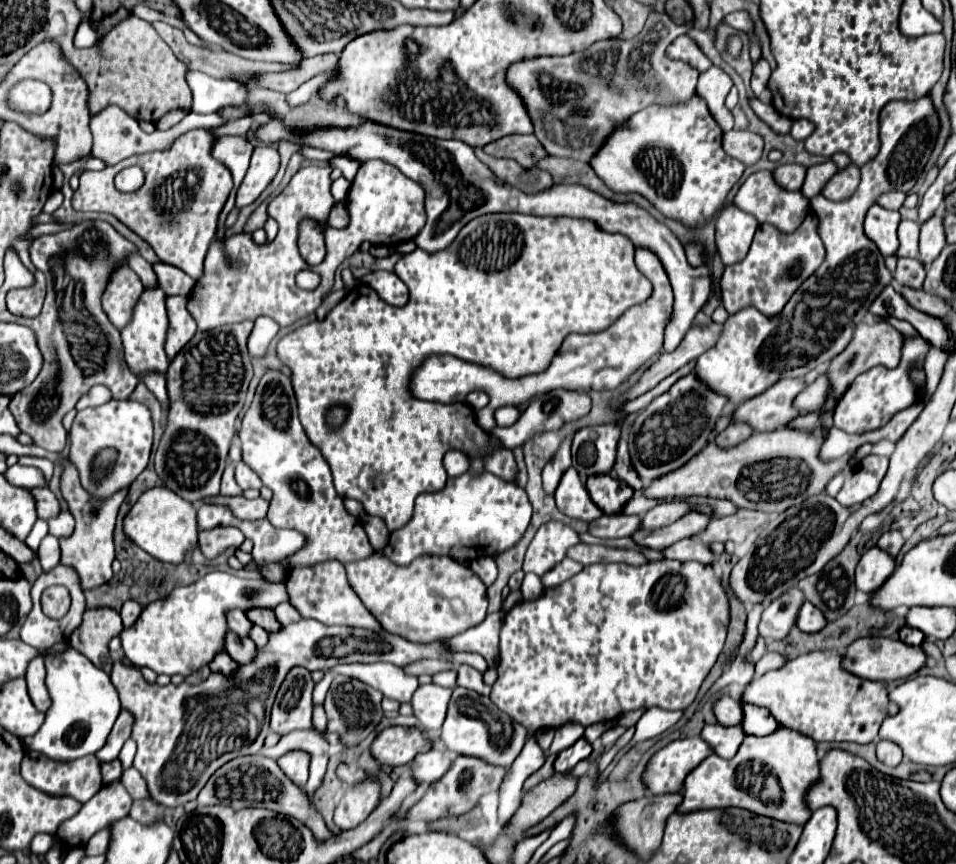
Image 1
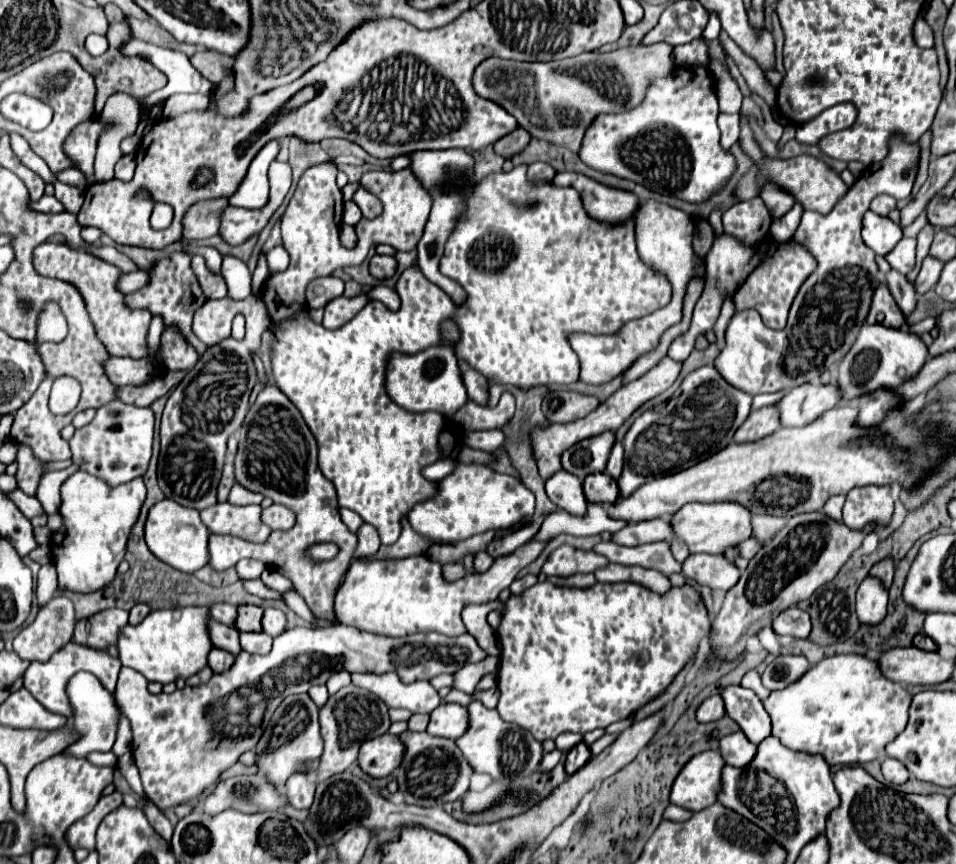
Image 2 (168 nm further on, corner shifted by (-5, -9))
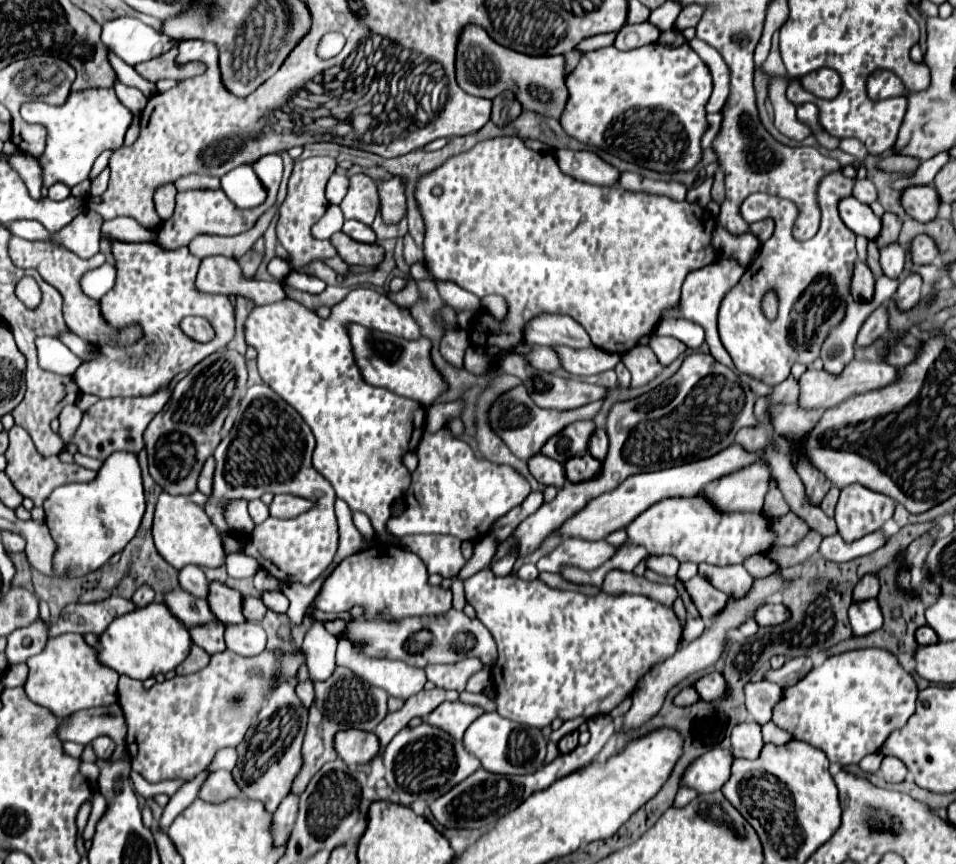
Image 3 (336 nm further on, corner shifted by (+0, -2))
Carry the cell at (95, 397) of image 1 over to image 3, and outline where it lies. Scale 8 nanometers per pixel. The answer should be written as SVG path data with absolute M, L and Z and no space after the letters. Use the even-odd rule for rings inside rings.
M67 405L67 407L61 411L61 415L59 415L59 421L61 421L59 435L63 437L65 443L71 439L71 435L73 435L75 429L79 427L81 415L83 415L83 411L81 411L77 405Z

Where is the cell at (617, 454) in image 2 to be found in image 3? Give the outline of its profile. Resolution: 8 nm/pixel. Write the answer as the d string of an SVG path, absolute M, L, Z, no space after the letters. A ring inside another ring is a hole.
M597 429L597 433L591 437L591 445L589 445L589 453L603 461L607 457L607 449L609 449L609 441L607 441L607 433L605 429Z

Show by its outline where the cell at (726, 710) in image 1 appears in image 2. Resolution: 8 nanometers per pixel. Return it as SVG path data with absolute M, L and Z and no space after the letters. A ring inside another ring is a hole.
M718 694L706 698L698 708L696 708L696 720L698 722L712 722L716 718L724 716L724 704Z

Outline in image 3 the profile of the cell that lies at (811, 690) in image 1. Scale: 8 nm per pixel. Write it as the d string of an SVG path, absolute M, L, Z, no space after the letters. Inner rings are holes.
M855 649L827 657L819 667L813 667L801 681L781 691L777 705L773 707L771 721L787 731L793 739L805 741L821 749L831 763L851 765L859 763L865 755L877 753L891 731L901 729L915 713L917 685L913 677L899 665L897 657L885 649Z

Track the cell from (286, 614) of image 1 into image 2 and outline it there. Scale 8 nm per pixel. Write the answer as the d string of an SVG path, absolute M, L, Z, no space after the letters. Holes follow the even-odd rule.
M266 608L262 616L262 628L270 636L278 636L284 632L286 626L286 614L278 608Z

